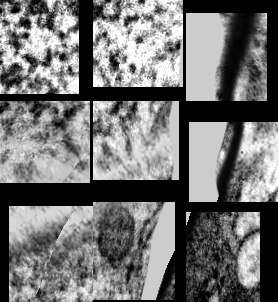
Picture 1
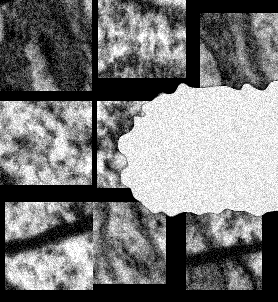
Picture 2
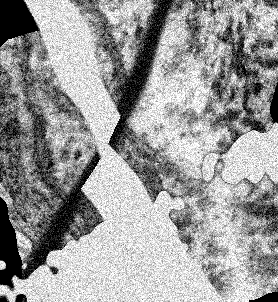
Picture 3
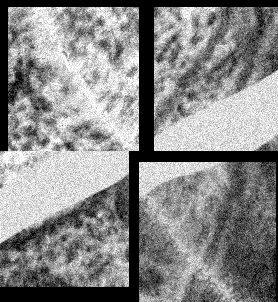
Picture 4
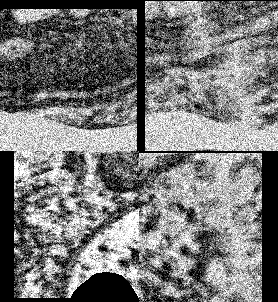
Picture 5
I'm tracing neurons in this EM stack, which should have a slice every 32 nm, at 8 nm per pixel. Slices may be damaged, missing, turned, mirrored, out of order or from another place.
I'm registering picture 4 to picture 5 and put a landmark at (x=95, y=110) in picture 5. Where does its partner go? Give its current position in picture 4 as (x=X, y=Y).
(x=206, y=232)

